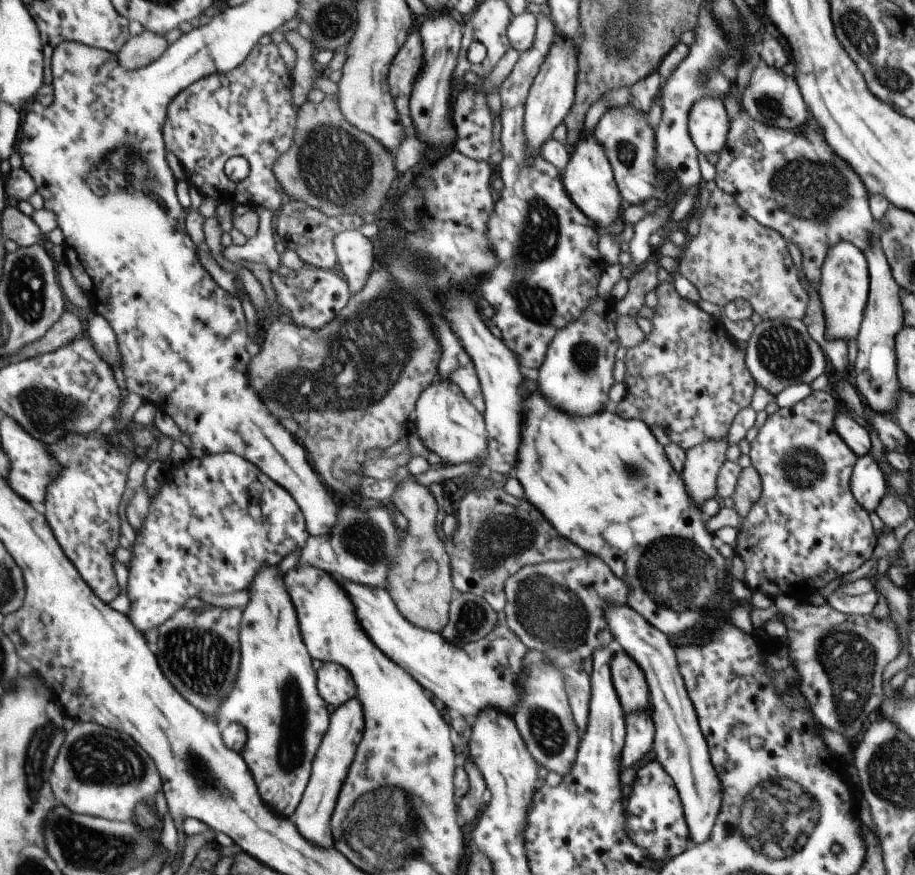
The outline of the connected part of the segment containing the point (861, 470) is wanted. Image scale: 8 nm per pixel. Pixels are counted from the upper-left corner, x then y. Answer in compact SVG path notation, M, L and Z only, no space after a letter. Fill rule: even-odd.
M871 454L859 458L859 466L855 466L855 478L851 478L851 490L855 490L855 500L867 512L875 512L885 498L885 480L877 464L871 460Z

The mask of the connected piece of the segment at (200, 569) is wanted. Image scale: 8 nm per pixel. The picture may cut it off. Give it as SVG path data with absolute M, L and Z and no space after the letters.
M219 454L219 456L205 456L205 458L191 458L187 460L185 464L179 464L175 468L167 466L167 472L165 472L165 482L163 482L163 488L159 492L159 496L153 500L153 506L151 506L151 516L149 516L149 522L139 530L135 532L135 546L133 546L133 558L125 564L125 568L129 570L129 576L127 576L127 598L131 602L131 608L129 608L129 614L127 618L133 620L133 624L141 630L141 632L149 632L151 628L161 628L163 624L169 622L169 618L173 618L179 610L183 610L185 606L185 600L189 598L197 598L199 592L211 592L211 594L233 594L233 592L239 592L239 590L249 590L251 582L255 580L255 574L263 568L263 566L279 566L285 556L289 556L291 552L295 552L297 548L305 548L307 546L307 540L311 538L311 532L307 528L307 516L303 512L303 508L299 508L299 500L285 488L281 486L279 482L275 482L271 476L267 476L259 466L255 466L253 462L249 462L247 458L239 456L239 454Z

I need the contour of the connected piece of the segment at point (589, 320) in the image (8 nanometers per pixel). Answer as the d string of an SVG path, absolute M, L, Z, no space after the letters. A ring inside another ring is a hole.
M599 296L591 298L587 304L587 310L579 316L579 322L571 322L563 330L555 334L555 338L549 344L547 356L543 360L543 366L539 368L537 380L539 392L555 404L559 410L567 412L569 416L587 418L591 414L599 414L609 406L609 390L613 388L613 362L615 362L615 350L621 344L619 338L615 338L613 330L613 318L615 318L615 302L605 302Z

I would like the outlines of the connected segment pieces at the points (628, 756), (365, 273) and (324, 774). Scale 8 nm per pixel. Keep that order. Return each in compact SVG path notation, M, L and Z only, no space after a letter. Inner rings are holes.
M649 710L625 714L625 748L621 752L621 770L641 760L653 746L655 724Z
M343 232L335 238L337 254L339 254L339 264L341 264L341 274L347 280L351 296L363 288L367 282L369 274L375 268L373 260L373 246L371 242L359 232Z
M357 698L349 700L345 706L335 710L331 714L331 730L327 732L323 746L319 748L319 758L313 766L313 778L311 786L305 792L305 798L297 812L293 814L295 822L299 822L299 830L311 838L311 842L319 842L319 846L333 846L333 830L331 830L331 818L337 808L337 800L341 794L341 788L347 780L347 770L353 760L353 752L359 740L363 740L365 730L365 712Z

